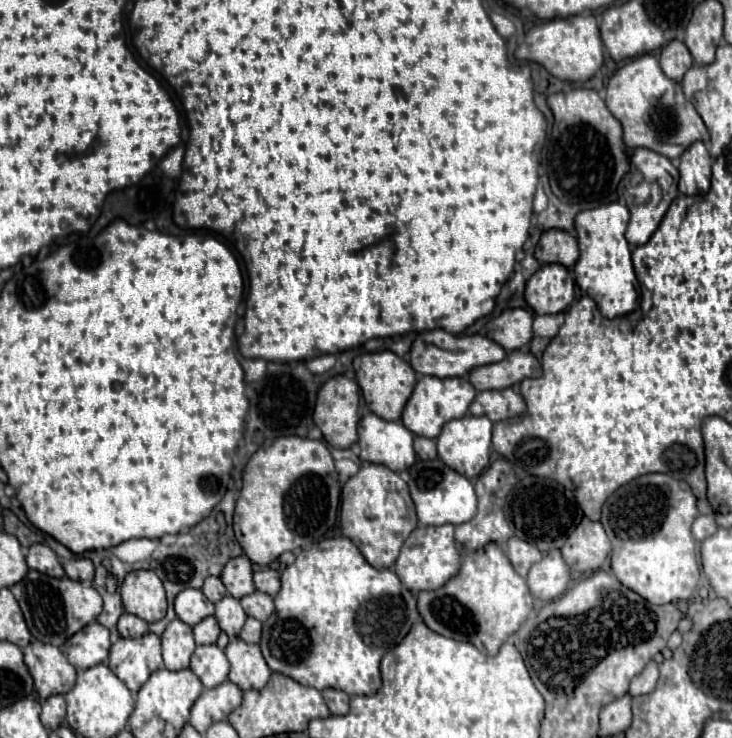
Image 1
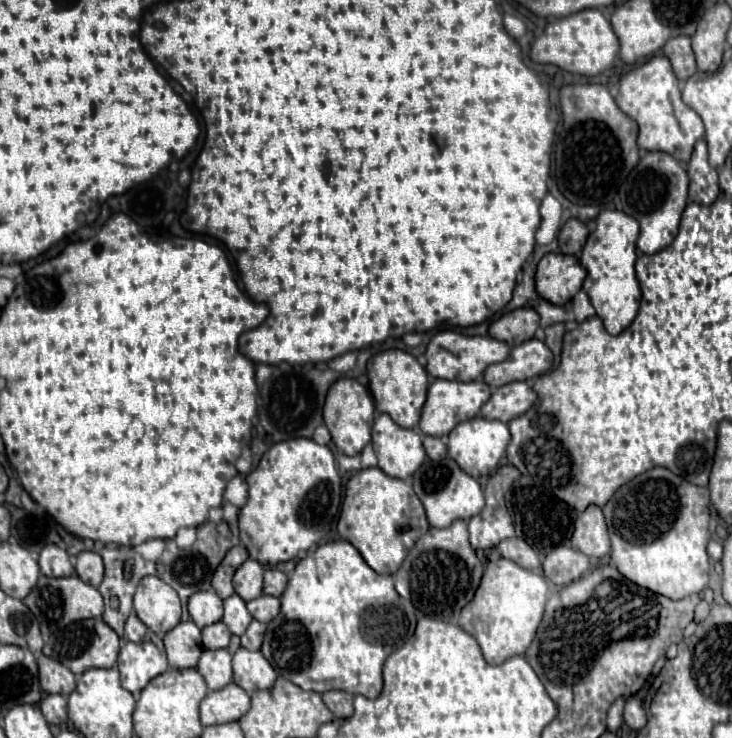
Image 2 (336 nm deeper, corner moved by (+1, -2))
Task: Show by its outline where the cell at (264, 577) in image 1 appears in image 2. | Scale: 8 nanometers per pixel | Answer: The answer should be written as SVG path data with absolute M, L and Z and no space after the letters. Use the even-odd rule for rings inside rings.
M274 567L264 573L264 593L266 595L280 597L282 591L286 589L286 583L288 583L288 577L282 571L274 569Z

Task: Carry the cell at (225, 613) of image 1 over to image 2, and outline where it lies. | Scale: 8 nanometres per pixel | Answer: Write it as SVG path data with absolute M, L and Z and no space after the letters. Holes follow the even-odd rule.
M232 595L224 601L224 619L222 621L228 625L228 629L234 635L242 635L246 631L246 627L252 621L252 615L248 613L246 603L240 595Z

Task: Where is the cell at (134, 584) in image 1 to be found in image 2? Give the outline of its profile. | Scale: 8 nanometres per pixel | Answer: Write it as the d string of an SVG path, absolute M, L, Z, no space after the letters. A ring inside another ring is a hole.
M148 575L140 581L134 595L134 611L140 621L160 637L174 629L182 617L178 593L154 575Z

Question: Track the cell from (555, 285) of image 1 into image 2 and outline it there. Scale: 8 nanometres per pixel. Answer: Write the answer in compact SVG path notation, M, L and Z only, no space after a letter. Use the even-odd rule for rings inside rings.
M548 253L540 259L536 271L536 291L554 305L566 305L582 287L586 269L578 257Z

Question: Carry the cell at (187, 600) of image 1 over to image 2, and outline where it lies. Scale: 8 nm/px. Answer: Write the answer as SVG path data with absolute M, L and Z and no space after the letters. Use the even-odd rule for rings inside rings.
M200 591L188 601L188 613L192 621L204 629L222 619L222 599L214 591Z

